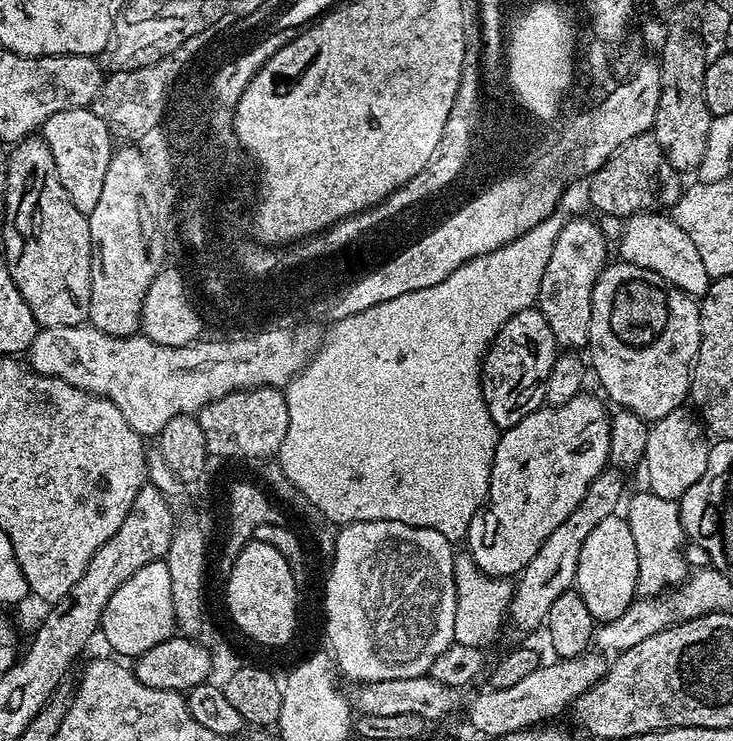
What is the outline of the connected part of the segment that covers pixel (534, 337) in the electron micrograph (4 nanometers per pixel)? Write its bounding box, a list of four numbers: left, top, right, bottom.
[480,306,558,429]

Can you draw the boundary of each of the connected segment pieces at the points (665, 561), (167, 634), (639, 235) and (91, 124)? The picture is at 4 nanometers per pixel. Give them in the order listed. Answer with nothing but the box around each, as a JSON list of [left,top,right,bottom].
[[626,490,690,598],[100,558,177,658],[620,212,710,298],[42,107,114,214]]

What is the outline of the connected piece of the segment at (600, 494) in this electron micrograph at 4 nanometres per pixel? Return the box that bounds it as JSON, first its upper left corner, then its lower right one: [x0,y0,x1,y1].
[506,470,625,632]

